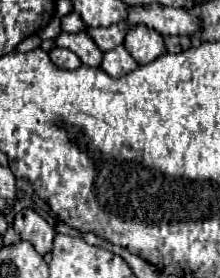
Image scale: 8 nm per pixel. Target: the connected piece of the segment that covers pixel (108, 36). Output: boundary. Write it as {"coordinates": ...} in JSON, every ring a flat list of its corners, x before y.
{"coordinates":[[110,25,110,29,88,29,88,35,94,39,94,43,98,45,100,51,110,51,118,45,122,45,124,35,126,35,126,27,120,25]]}

